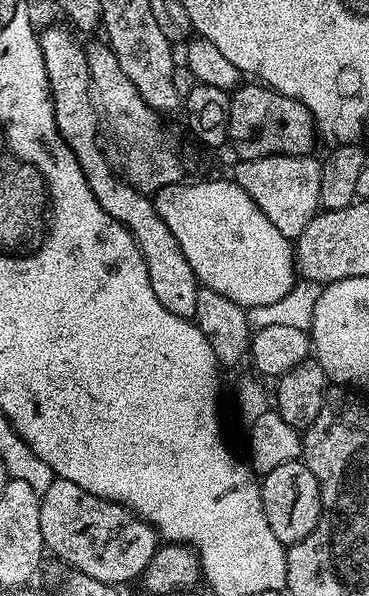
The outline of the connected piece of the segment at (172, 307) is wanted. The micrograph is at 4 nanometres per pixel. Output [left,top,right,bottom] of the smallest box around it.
[39,27,202,319]

